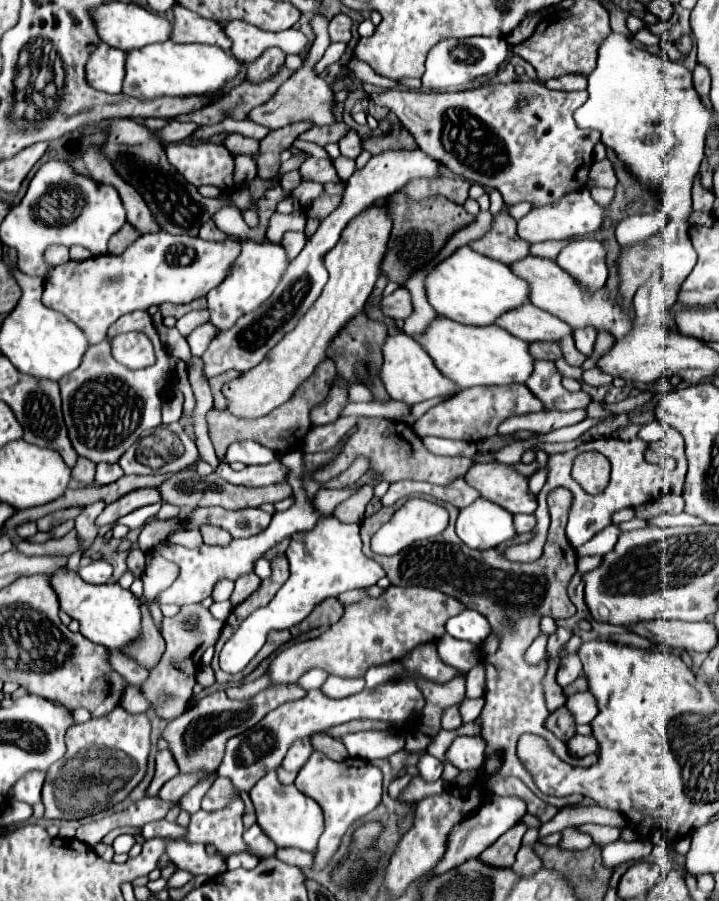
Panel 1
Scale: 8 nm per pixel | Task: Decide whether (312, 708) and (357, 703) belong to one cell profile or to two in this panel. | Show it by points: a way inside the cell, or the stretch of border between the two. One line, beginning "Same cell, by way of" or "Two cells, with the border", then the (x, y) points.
Same cell, by way of (334, 711)

